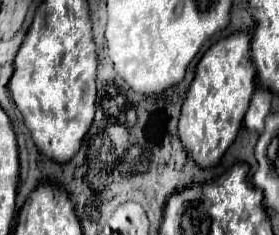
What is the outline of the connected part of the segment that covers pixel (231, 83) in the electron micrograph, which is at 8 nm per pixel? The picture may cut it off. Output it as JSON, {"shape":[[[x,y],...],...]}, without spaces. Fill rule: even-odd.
{"shape":[[[236,32],[216,42],[198,62],[178,120],[178,136],[198,168],[216,166],[234,142],[250,98],[256,90],[256,68],[250,60],[250,36]]]}

